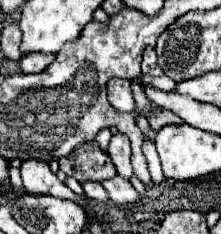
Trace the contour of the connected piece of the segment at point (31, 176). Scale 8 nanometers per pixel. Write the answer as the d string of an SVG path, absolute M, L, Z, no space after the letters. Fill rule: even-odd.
M25 160L21 166L23 186L29 194L49 194L57 198L73 200L83 208L89 209L89 199L85 195L73 194L57 176L51 172L47 162L41 160Z

